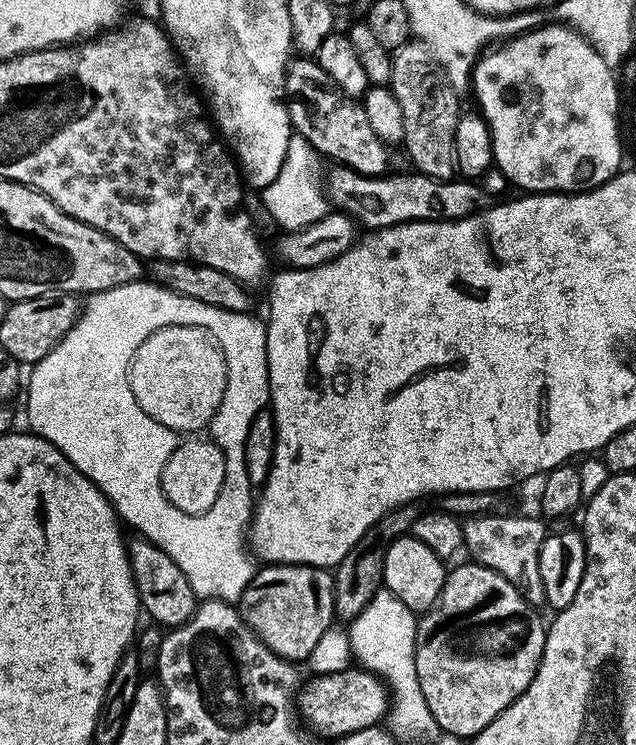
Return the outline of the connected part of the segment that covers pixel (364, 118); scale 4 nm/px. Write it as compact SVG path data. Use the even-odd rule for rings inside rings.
M296 58L287 70L287 105L292 127L306 138L317 153L330 156L364 176L389 175L389 145L383 144L370 126L366 110L353 97L344 95L326 79L319 63L312 58Z

